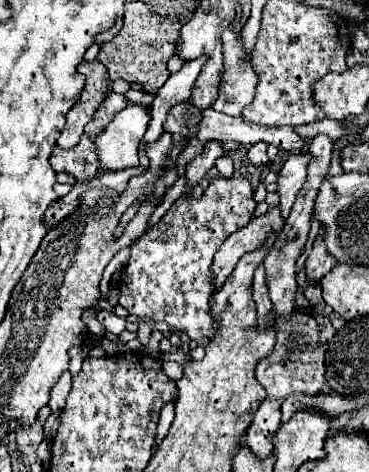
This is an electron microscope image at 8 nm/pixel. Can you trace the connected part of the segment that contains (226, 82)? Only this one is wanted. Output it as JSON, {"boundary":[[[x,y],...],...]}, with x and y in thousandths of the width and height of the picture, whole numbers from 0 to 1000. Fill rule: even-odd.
{"boundary":[[[631,64],[604,68],[604,157],[593,174],[593,208],[577,233],[653,246],[653,233],[686,212],[696,157],[686,157],[680,127],[659,127],[653,81]]]}

